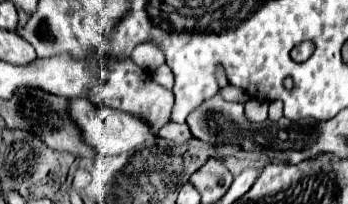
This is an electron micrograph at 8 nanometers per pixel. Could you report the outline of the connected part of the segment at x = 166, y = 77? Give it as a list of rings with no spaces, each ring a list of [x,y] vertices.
[[[161,65],[161,67],[153,73],[153,79],[155,79],[159,85],[163,85],[163,87],[173,89],[173,71],[171,71],[167,65]]]

